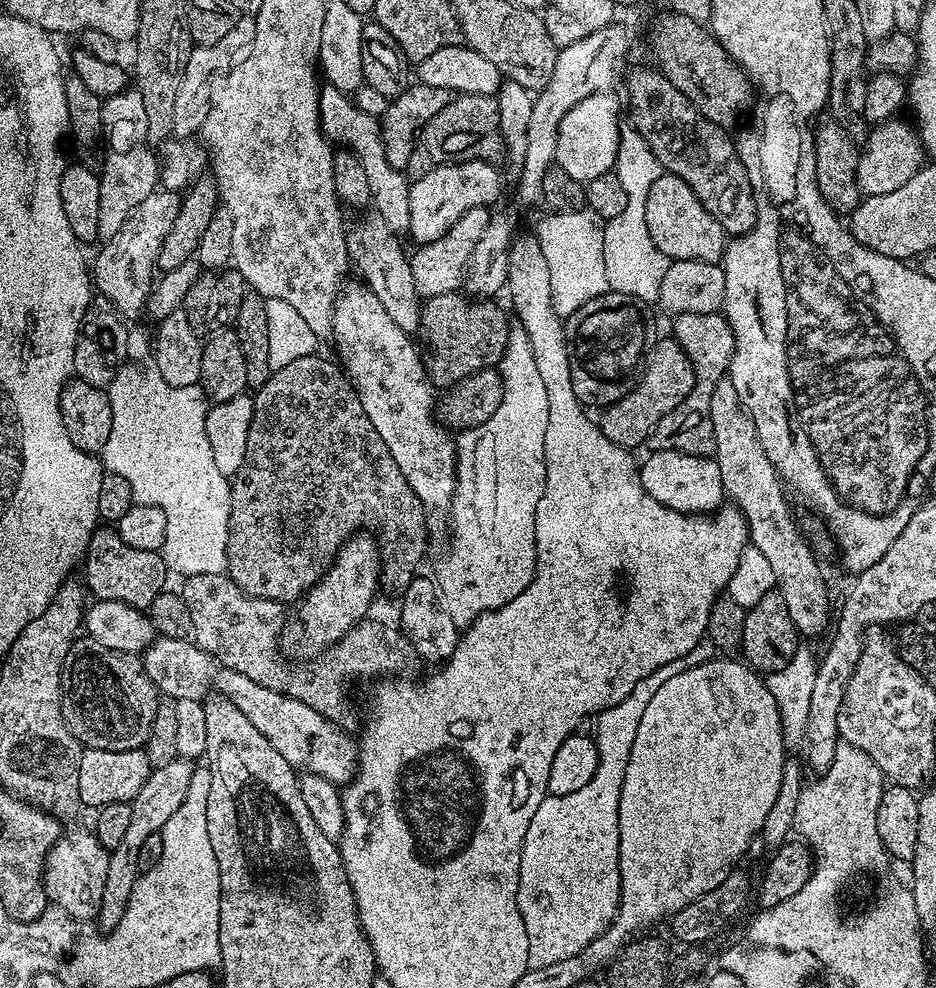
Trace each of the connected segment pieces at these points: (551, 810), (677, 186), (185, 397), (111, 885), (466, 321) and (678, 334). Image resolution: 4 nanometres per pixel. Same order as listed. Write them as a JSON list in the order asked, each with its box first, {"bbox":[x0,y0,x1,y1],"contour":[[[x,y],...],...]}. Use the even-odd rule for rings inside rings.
[{"bbox":[518,642,713,968],"contour":[[[701,642],[694,646],[694,650],[690,650],[690,654],[686,654],[683,660],[675,660],[654,670],[654,674],[642,678],[642,682],[638,682],[638,686],[634,686],[634,690],[630,690],[630,694],[626,694],[622,702],[611,704],[607,710],[599,713],[595,717],[594,739],[598,746],[600,765],[594,778],[590,778],[590,782],[586,782],[582,790],[574,790],[574,794],[545,796],[534,818],[530,818],[518,874],[518,910],[522,914],[522,922],[526,922],[526,938],[530,942],[529,968],[554,966],[558,962],[566,962],[566,958],[587,953],[589,946],[617,919],[621,909],[618,802],[622,794],[622,778],[626,778],[626,766],[630,762],[630,746],[634,746],[634,734],[638,734],[638,726],[650,698],[654,698],[658,686],[662,686],[666,678],[674,678],[674,674],[682,674],[682,670],[711,660],[713,656],[711,643]]]},{"bbox":[646,172,726,264],"contour":[[[664,172],[646,196],[646,230],[654,238],[654,246],[673,260],[697,260],[720,264],[724,259],[726,233],[724,227],[698,202],[694,190],[674,174]]]},{"bbox":[102,362,232,578],"contour":[[[131,362],[125,363],[117,371],[116,377],[112,379],[107,389],[110,410],[112,411],[112,425],[110,426],[110,438],[106,438],[106,446],[102,453],[102,463],[109,472],[122,474],[130,482],[135,503],[158,506],[166,514],[166,542],[162,549],[162,555],[168,564],[169,573],[180,575],[180,578],[187,578],[194,574],[218,574],[224,572],[228,566],[228,523],[230,522],[230,494],[232,486],[229,477],[222,474],[215,465],[213,451],[210,448],[210,441],[206,432],[206,418],[210,407],[210,401],[204,395],[204,389],[199,384],[194,386],[170,386],[160,377],[155,367],[139,368]]]},{"bbox":[96,758,193,931],"contour":[[[179,758],[170,764],[153,769],[145,785],[130,801],[129,827],[126,829],[124,837],[118,842],[118,846],[111,849],[108,855],[105,889],[102,890],[102,906],[96,915],[96,924],[101,931],[115,931],[121,925],[119,923],[123,918],[125,921],[130,908],[130,894],[133,893],[140,873],[139,851],[142,850],[146,839],[163,829],[171,815],[182,806],[182,801],[186,798],[186,791],[189,790],[192,769],[193,765],[189,761]]]},{"bbox":[419,291,510,390],"contour":[[[459,291],[450,294],[438,294],[429,296],[420,305],[421,322],[419,331],[424,334],[424,340],[428,343],[426,348],[426,367],[428,378],[437,389],[448,390],[460,380],[468,379],[483,368],[496,368],[508,345],[508,333],[510,323],[504,317],[502,309],[488,298],[469,298]]]},{"bbox":[646,312,736,457],"contour":[[[711,312],[710,314],[682,314],[675,317],[671,323],[671,335],[679,342],[682,350],[690,358],[690,362],[694,366],[696,381],[694,382],[694,390],[690,390],[688,397],[673,412],[666,414],[666,418],[662,418],[662,422],[658,422],[658,426],[654,426],[654,430],[648,435],[646,444],[653,452],[685,452],[687,456],[711,457],[715,453],[716,447],[712,441],[710,394],[714,394],[718,382],[727,377],[728,367],[732,365],[734,350],[736,349],[732,327],[728,325],[727,318],[720,312]]]}]

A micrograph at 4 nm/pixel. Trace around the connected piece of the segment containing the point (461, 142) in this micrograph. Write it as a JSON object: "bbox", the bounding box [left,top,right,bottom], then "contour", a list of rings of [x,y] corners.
{"bbox":[406,94,504,178],"contour":[[[456,94],[442,110],[438,110],[438,114],[434,114],[434,118],[430,118],[430,122],[426,122],[424,128],[421,128],[406,172],[409,177],[419,178],[443,164],[481,160],[487,164],[499,165],[504,159],[504,139],[495,96]]]}

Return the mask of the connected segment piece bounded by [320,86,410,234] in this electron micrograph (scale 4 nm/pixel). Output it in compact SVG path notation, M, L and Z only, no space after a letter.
M324 86L320 88L320 128L329 141L353 152L362 164L362 170L366 172L366 182L370 182L370 204L374 212L385 220L392 232L407 233L410 226L410 180L401 169L386 162L379 119L366 114L366 110L357 106L345 93L334 87Z

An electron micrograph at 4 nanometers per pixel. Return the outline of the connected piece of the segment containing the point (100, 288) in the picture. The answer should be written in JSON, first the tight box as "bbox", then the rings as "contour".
{"bbox":[90,190,181,318],"contour":[[[157,190],[149,194],[146,202],[132,210],[122,230],[118,230],[114,238],[103,241],[104,249],[97,254],[96,261],[91,261],[90,275],[95,291],[105,296],[125,318],[143,313],[147,307],[148,296],[152,293],[152,285],[158,276],[156,263],[160,243],[166,234],[170,234],[174,218],[178,218],[180,201],[181,197],[174,192]]]}

